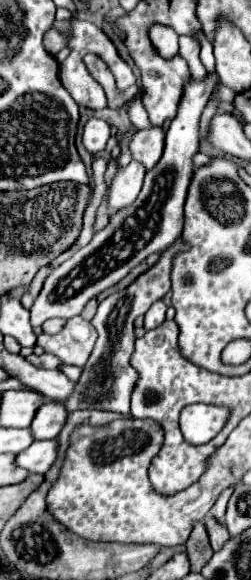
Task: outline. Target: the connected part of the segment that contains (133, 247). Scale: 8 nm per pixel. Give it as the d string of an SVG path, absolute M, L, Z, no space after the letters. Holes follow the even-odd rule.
M208 75L208 83L196 83L194 79L192 83L188 83L188 91L184 91L184 103L180 103L180 115L176 115L176 119L170 123L166 131L164 155L156 163L156 167L146 173L144 187L138 199L132 205L128 205L124 211L118 211L110 219L110 223L92 237L88 245L74 251L70 259L66 259L48 275L40 295L34 299L32 305L30 315L34 327L40 327L50 317L72 319L80 315L84 305L92 297L120 283L148 255L166 251L180 237L182 221L184 221L182 207L188 191L188 179L192 177L192 169L194 169L192 155L198 151L200 115L212 95L216 81L218 81L216 75ZM98 273L106 273L106 275L98 279Z

